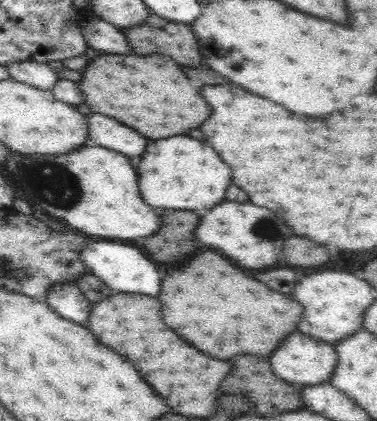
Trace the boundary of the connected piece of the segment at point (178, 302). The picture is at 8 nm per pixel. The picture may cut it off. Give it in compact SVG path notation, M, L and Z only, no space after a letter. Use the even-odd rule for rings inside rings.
M198 252L180 268L164 274L160 278L160 292L156 294L156 300L160 302L162 320L172 332L176 332L196 350L220 360L226 360L238 352L268 356L274 348L274 326L278 344L278 340L281 341L286 334L296 331L296 323L300 321L300 306L290 296L266 290L266 286L252 278L246 278L238 268L214 252Z

